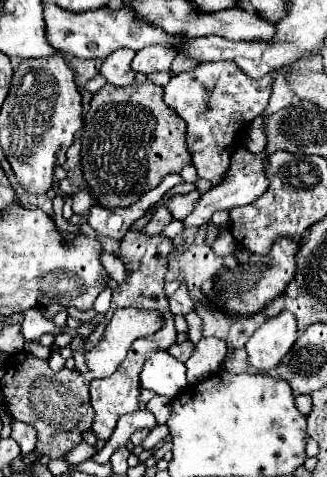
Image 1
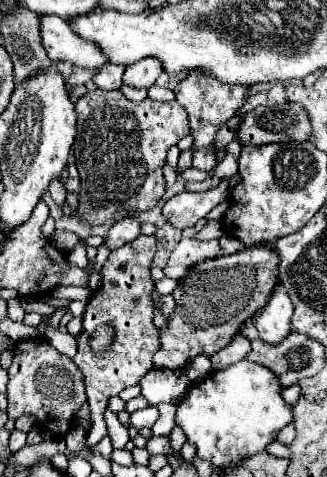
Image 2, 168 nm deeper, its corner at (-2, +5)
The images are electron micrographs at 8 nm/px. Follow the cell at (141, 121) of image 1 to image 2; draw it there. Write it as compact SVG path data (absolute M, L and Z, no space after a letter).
M97 88L93 92L87 92L83 98L79 98L75 110L77 110L77 136L73 144L73 154L81 176L77 216L89 224L101 224L109 218L135 216L139 212L153 208L165 192L163 152L159 154L159 150L167 150L169 134L177 134L177 130L181 132L181 106L175 100L155 102L151 98L145 98L143 102L135 104L129 102L121 94L121 90Z

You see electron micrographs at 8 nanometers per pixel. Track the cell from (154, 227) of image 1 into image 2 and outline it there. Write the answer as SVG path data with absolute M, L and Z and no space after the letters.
M131 216L131 218L119 220L119 222L109 230L109 234L105 236L103 242L105 242L111 250L115 250L115 248L119 248L119 246L123 246L123 244L135 240L139 234L141 234L141 222L139 222L139 218Z

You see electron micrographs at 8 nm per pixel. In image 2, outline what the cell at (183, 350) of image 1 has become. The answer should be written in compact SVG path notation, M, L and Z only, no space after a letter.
M265 244L195 264L173 292L177 310L169 318L169 326L161 330L161 348L155 354L153 366L171 370L185 368L185 362L197 354L207 352L211 356L225 348L243 322L255 316L255 312L269 302L271 290L279 282L277 266L279 256Z

